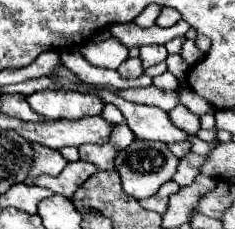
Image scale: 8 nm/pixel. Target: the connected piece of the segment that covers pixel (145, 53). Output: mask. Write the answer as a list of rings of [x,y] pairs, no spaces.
[[[142,46],[140,48],[140,58],[144,62],[144,68],[152,66],[152,64],[158,64],[162,60],[166,60],[168,52],[166,52],[166,46]]]

